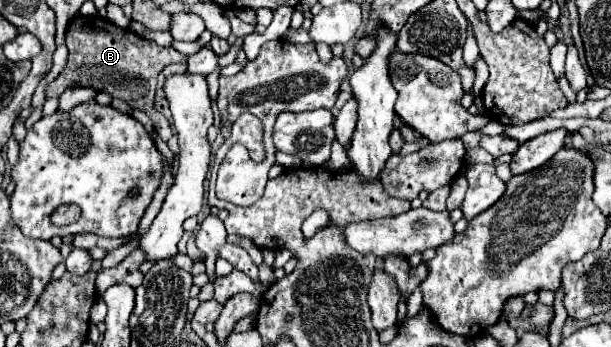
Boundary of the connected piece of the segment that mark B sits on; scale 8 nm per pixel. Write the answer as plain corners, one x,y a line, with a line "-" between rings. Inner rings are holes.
78,17
70,21
70,27
66,29
66,45
70,51
68,63
62,73
52,83
48,83
46,99
60,97
70,87
94,87
96,91
106,91
112,97
126,101
130,107
144,111
152,119
158,135
164,141
170,139
172,129
168,119
154,109
156,77
170,63
186,63
186,55
178,53
176,49
160,47
154,41
138,37
130,29
116,27
114,23
104,21
100,17

